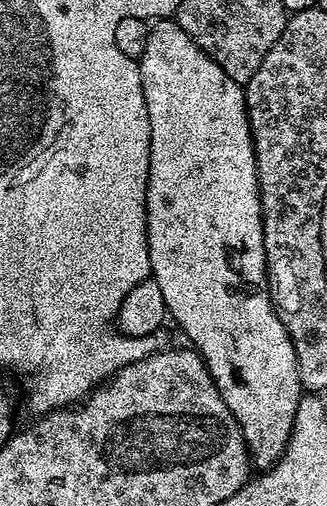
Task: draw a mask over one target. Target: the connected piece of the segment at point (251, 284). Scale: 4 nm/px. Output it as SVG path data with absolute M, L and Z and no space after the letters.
M160 18L155 21L148 29L148 37L146 38L146 50L140 55L138 61L140 66L140 77L142 78L142 90L146 98L146 114L148 115L148 185L146 186L146 226L148 227L148 249L150 250L150 269L151 279L158 282L158 290L162 290L162 298L168 307L167 315L172 316L180 323L180 328L184 331L184 336L189 345L195 351L200 353L200 357L204 359L204 364L208 368L208 372L212 376L212 381L220 389L220 397L222 402L226 402L226 406L230 406L230 414L234 414L234 418L240 424L240 429L244 435L244 445L248 447L248 455L251 463L260 467L260 470L267 470L272 465L277 464L282 458L282 454L288 445L288 439L292 433L294 426L294 414L298 414L298 402L302 395L300 387L300 379L298 378L298 358L294 354L294 342L290 338L290 334L286 330L286 326L280 320L280 315L276 313L276 305L272 302L272 295L268 292L268 267L266 266L266 250L264 249L264 235L262 234L262 214L260 213L260 187L258 186L258 174L256 173L256 159L254 158L254 146L252 145L252 131L250 130L250 122L248 121L248 107L244 101L244 88L238 82L234 82L234 78L230 78L226 74L226 70L222 70L222 66L218 66L218 62L214 62L214 58L207 56L199 46L190 38L190 34L186 34L186 30L182 30L182 26L176 23L172 18Z

